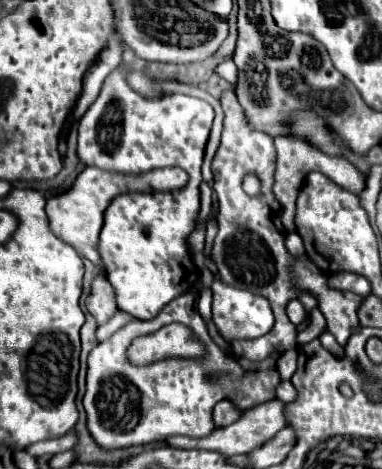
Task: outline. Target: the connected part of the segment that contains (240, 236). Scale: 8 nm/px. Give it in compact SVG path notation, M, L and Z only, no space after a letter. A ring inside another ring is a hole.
M234 90L222 92L220 104L224 108L224 132L212 164L212 174L214 174L212 186L218 196L218 216L216 216L218 234L214 238L214 248L212 248L212 260L218 268L216 276L228 286L264 296L270 302L272 312L276 316L276 324L268 334L254 340L232 340L230 342L232 352L252 362L260 362L266 356L270 356L274 350L286 352L290 346L294 346L296 328L286 316L286 304L298 298L306 290L316 296L318 306L322 308L324 318L328 322L328 332L334 334L334 338L346 346L350 334L360 326L358 308L362 306L364 298L352 292L330 288L326 282L326 272L322 272L306 254L302 254L298 260L286 250L284 246L286 230L280 222L282 208L272 192L276 156L278 156L274 142L270 136L250 126L242 106L238 104ZM248 172L258 174L258 178L262 180L262 192L254 198L246 196L246 192L242 190L242 178Z

